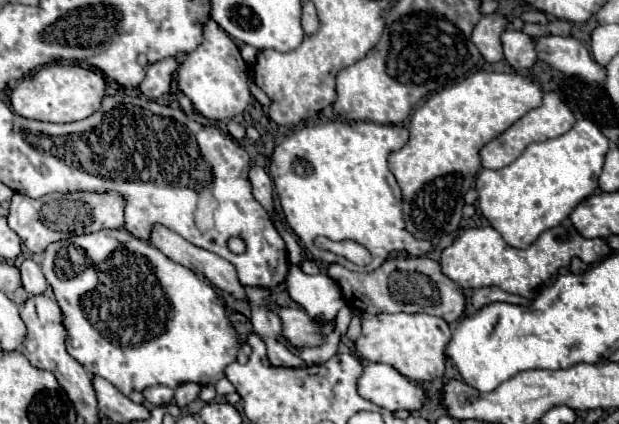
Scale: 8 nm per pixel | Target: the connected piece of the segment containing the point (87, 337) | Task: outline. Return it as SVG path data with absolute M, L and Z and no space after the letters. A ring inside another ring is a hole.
M125 228L99 230L53 242L43 254L43 274L63 312L69 344L75 348L91 348L91 360L81 360L85 368L109 380L125 396L129 396L131 390L143 392L155 384L169 388L177 388L185 382L197 382L201 386L215 384L237 358L239 338L227 320L225 300L215 288L189 268L169 260L145 240L133 238ZM83 252L89 262L85 270Z

